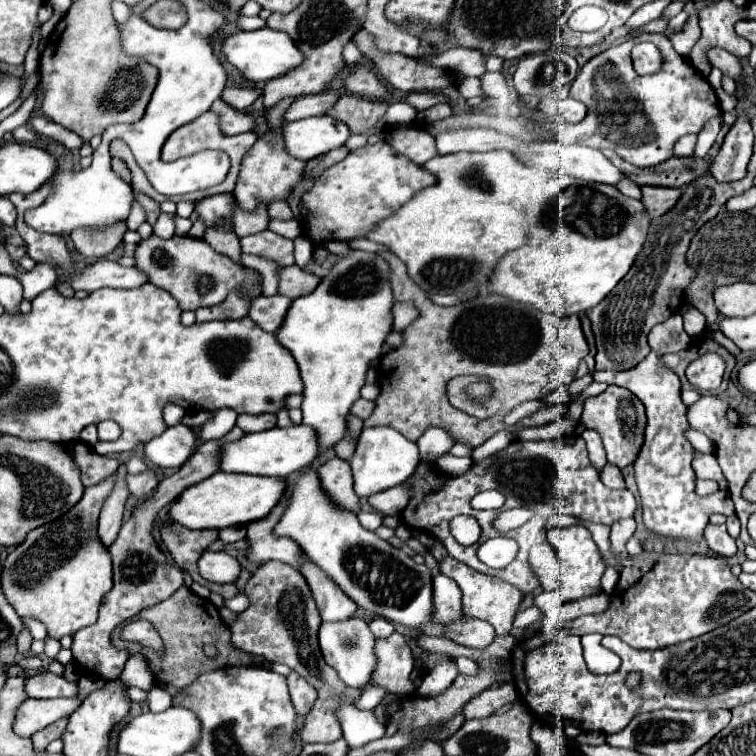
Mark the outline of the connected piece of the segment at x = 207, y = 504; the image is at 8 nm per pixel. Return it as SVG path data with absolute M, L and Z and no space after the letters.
M213 473L209 479L185 489L169 509L169 521L187 529L225 529L231 525L247 525L263 519L279 501L285 489L283 479L249 477L235 473Z

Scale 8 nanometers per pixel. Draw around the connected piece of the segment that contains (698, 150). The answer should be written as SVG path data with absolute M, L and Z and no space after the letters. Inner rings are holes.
M713 121L713 125L707 125L705 127L705 131L701 131L699 133L699 137L697 137L697 145L695 145L695 151L693 151L693 157L705 157L707 155L707 151L711 149L711 145L715 143L715 137L717 137L717 133L719 133L719 125L717 125L717 121Z

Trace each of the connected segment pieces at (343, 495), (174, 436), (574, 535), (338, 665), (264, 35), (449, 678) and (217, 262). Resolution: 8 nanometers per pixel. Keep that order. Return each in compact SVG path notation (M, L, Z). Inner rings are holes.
M335 457L319 467L319 477L323 483L323 489L327 495L339 503L343 509L357 511L359 497L353 493L353 479L351 479L351 467L347 461Z
M175 425L143 445L145 461L151 467L181 467L193 453L197 435L187 425Z
M571 525L571 527L563 527L563 529L551 529L549 531L549 543L555 547L555 551L557 551L557 555L559 555L559 565L561 565L561 585L559 585L559 589L557 591L553 591L553 593L547 593L547 591L543 591L541 595L537 595L535 597L535 605L539 607L539 609L547 609L547 607L551 607L551 605L555 605L555 603L565 603L565 601L573 601L573 599L577 599L577 597L587 597L587 595L591 595L591 593L595 593L597 589L599 589L599 579L601 579L601 575L603 575L603 571L605 571L605 565L603 565L603 561L601 561L601 555L599 555L599 549L597 549L597 545L595 545L595 541L591 539L591 533L585 529L585 527L581 527L581 525Z
M349 617L347 621L325 621L319 627L319 649L323 659L337 671L339 679L347 687L361 689L365 681L369 681L369 673L373 673L375 657L373 657L373 643L375 635L369 631L369 625L361 617Z
M267 27L255 29L255 31L239 31L239 33L225 37L221 53L247 81L255 81L255 83L269 81L277 77L279 73L287 73L297 63L301 63L301 53L297 53L297 47L289 39L289 35L267 29Z
M445 659L435 663L435 667L421 679L421 685L417 689L417 693L421 697L437 697L441 695L457 677L457 665L453 659Z
M151 235L143 239L135 249L135 267L147 275L149 283L171 293L179 301L181 309L213 307L225 301L227 295L237 289L245 289L247 295L261 295L263 277L259 271L229 261L227 255L217 253L207 241L189 235L171 239Z

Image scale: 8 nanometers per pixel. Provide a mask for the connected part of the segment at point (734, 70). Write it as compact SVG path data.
M711 47L707 49L707 57L709 61L713 61L715 67L719 67L723 73L727 73L733 79L739 79L741 75L741 63L737 57L733 57L729 51L721 49L721 47Z

